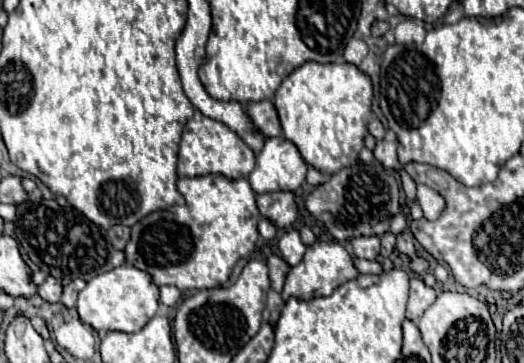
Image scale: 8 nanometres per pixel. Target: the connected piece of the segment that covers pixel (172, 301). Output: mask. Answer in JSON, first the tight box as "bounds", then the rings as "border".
{"bounds":[161,286,181,308],"border":[[[163,286],[161,288],[161,304],[163,308],[169,308],[169,306],[175,306],[181,298],[181,292],[175,288],[175,286]]]}

